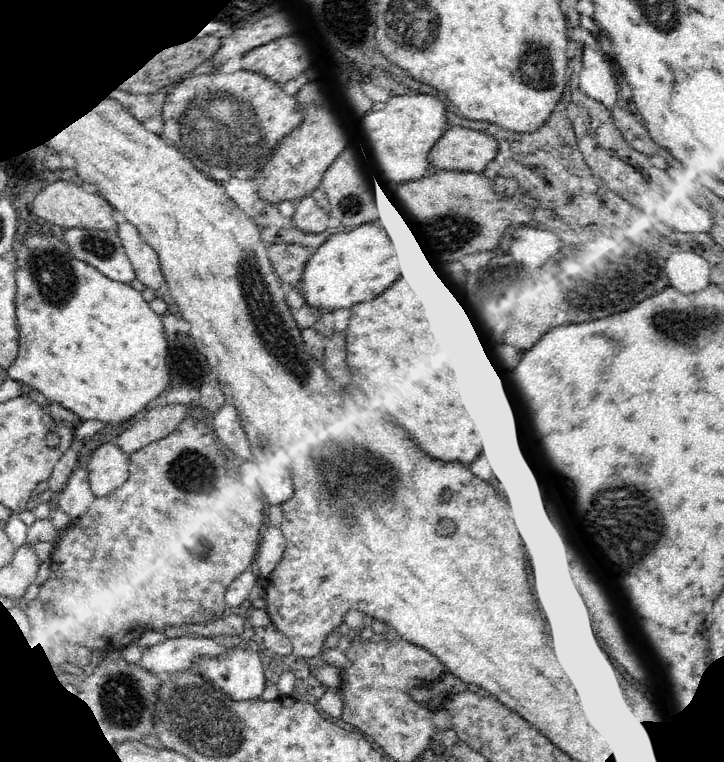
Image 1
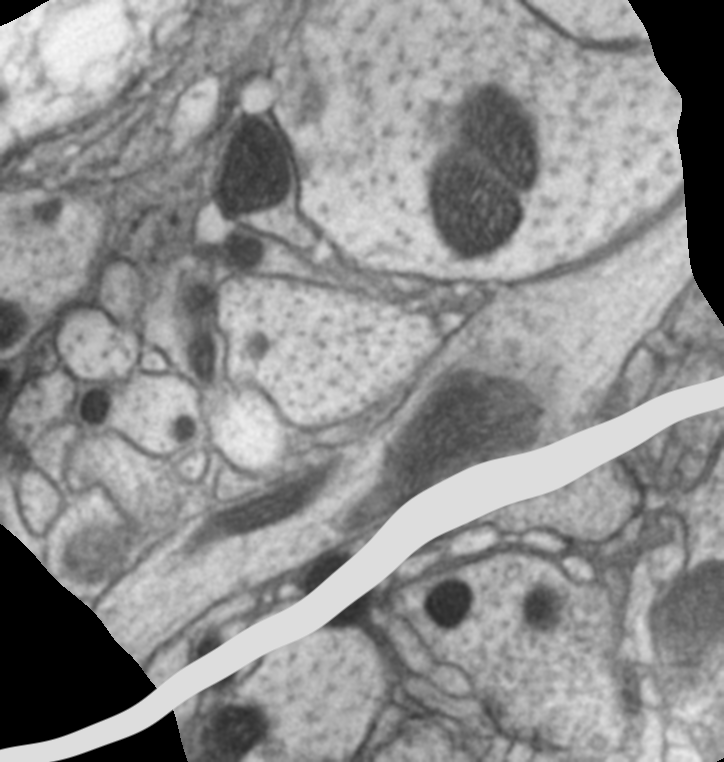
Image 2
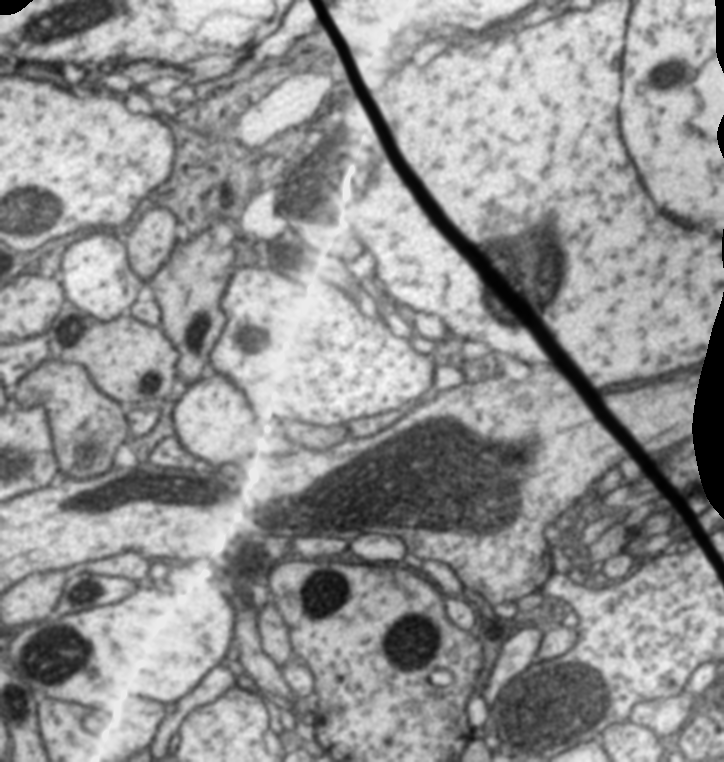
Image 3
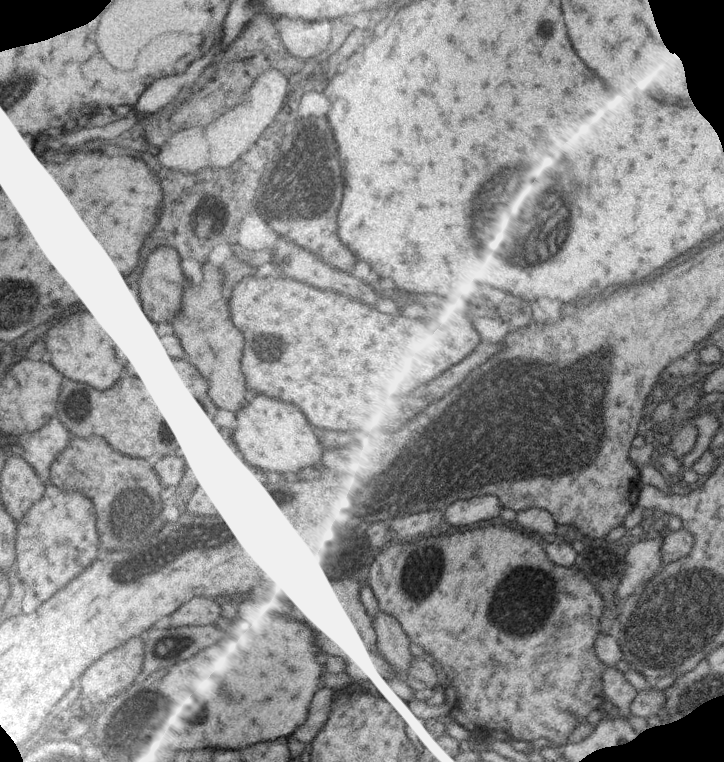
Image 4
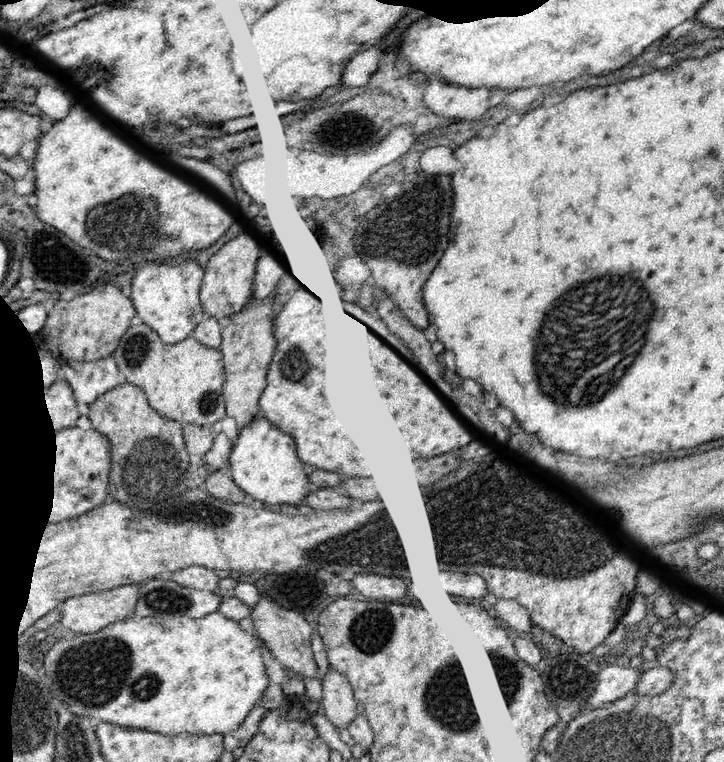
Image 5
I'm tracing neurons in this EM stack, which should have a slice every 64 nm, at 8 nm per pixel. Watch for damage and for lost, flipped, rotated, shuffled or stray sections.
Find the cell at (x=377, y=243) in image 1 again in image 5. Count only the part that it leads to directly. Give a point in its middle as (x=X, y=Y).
(x=262, y=464)

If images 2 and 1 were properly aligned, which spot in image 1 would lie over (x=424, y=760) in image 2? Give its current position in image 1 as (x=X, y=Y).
(x=26, y=454)

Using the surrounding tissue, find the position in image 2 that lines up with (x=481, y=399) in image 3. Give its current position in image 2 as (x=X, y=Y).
(x=488, y=329)

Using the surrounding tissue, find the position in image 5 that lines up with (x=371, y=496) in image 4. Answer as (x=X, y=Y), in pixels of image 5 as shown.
(x=328, y=553)

